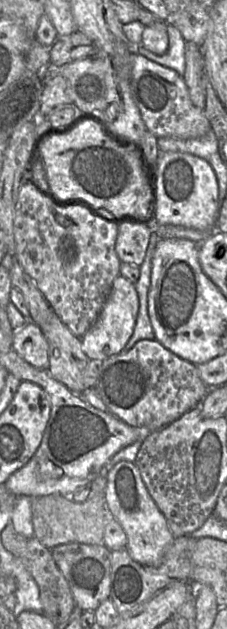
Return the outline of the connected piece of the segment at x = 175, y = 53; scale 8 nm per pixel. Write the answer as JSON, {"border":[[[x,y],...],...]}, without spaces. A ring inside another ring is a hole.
{"border":[[[168,25],[166,31],[169,41],[169,47],[165,54],[156,55],[141,46],[133,46],[133,53],[142,55],[148,60],[155,62],[163,67],[172,69],[180,76],[183,76],[186,69],[185,49],[187,42],[183,39],[180,31],[174,26]]]}

